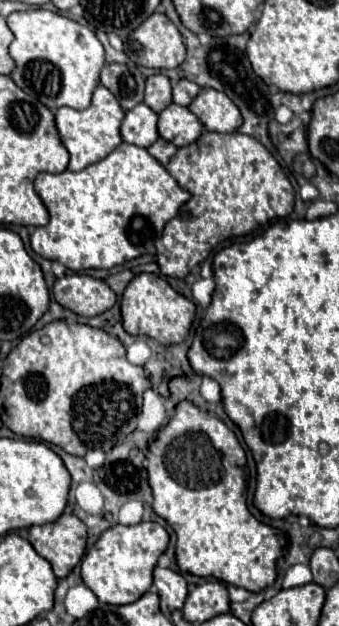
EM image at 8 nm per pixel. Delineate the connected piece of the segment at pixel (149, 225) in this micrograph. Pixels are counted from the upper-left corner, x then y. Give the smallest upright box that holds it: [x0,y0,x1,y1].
[30,142,190,272]

